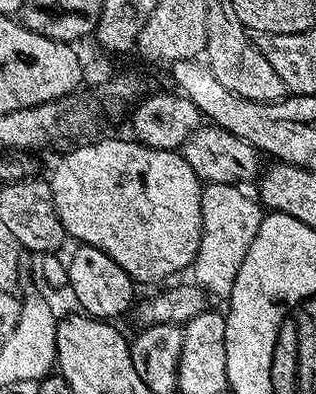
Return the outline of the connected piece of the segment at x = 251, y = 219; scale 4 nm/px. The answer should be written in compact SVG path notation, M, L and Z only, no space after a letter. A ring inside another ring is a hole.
M204 183L200 193L202 229L198 253L192 262L190 274L193 275L191 278L195 286L204 290L213 300L224 301L232 294L238 269L242 261L246 261L246 253L250 245L254 245L254 237L258 237L260 222L264 220L265 212L261 204L253 196L252 200L244 191L247 190L239 186Z

